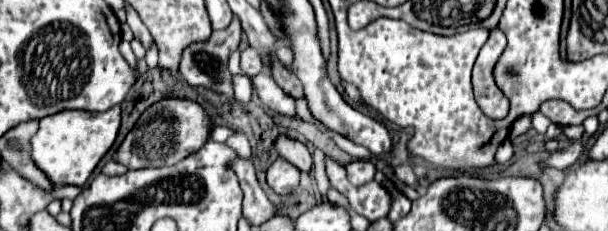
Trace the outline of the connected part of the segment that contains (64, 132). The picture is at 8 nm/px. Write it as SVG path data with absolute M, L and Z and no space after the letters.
M113 106L107 112L85 112L85 110L63 110L39 120L39 130L31 138L31 158L35 166L55 184L83 186L105 152L113 146L121 124L121 108Z

